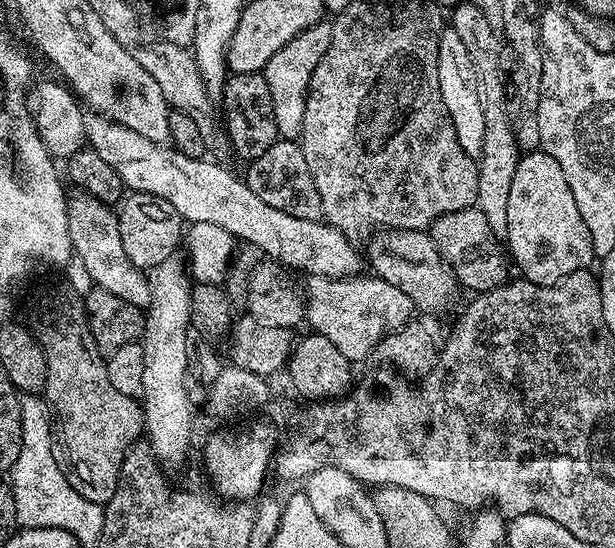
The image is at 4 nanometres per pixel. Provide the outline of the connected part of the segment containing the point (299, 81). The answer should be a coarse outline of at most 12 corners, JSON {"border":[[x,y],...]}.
{"border":[[324,18],[263,68],[284,140],[302,137],[307,91],[333,42]]}

